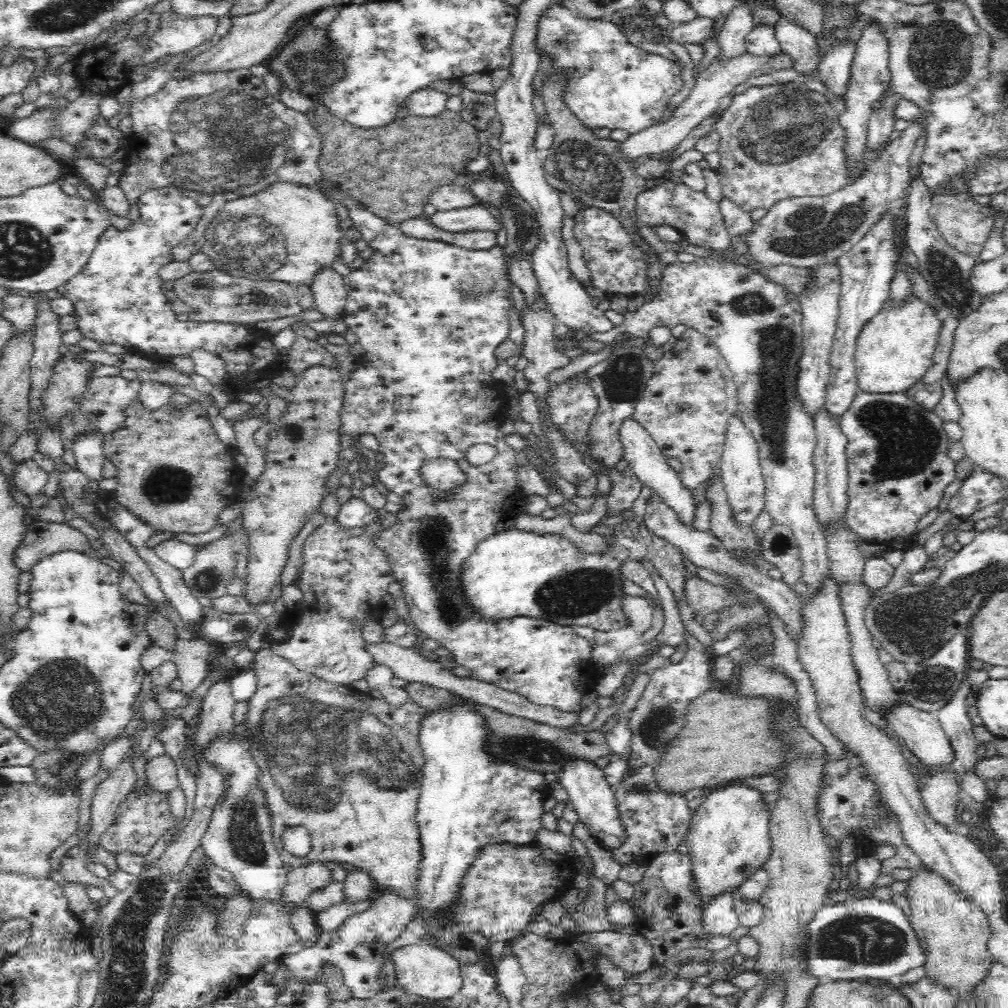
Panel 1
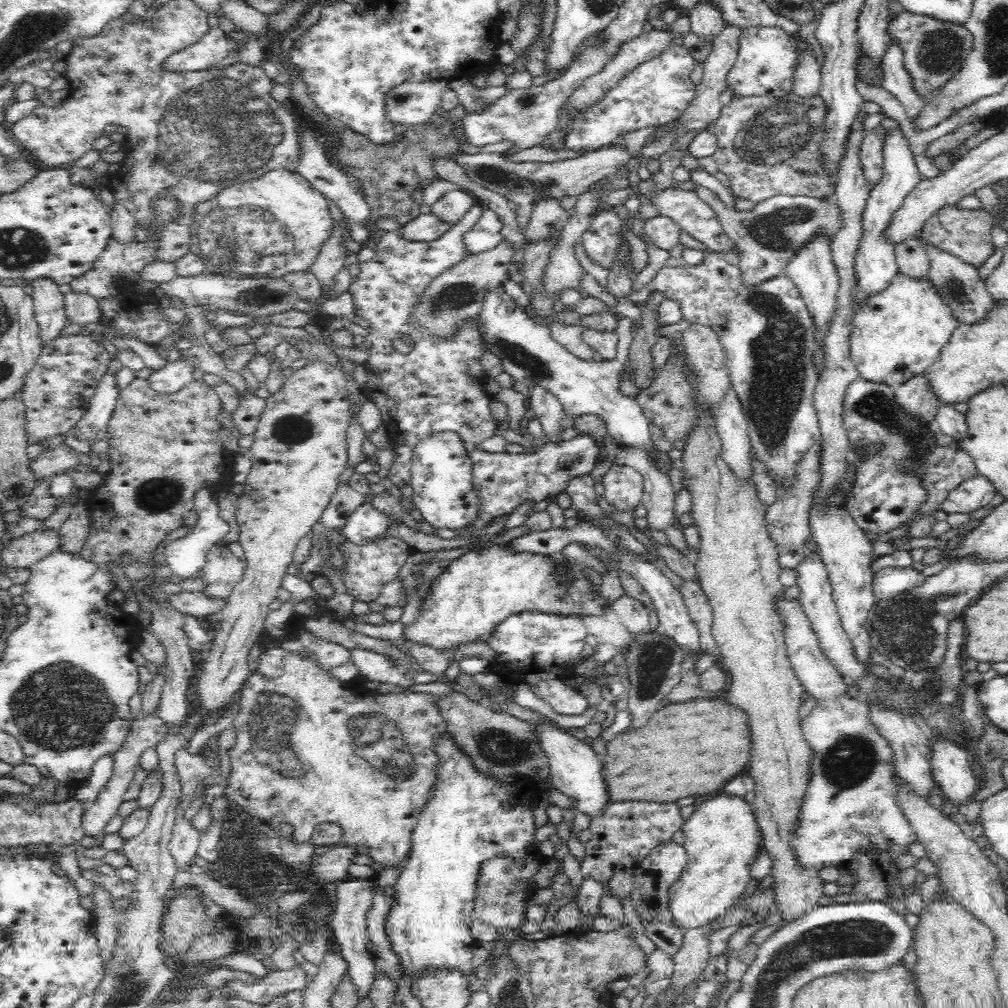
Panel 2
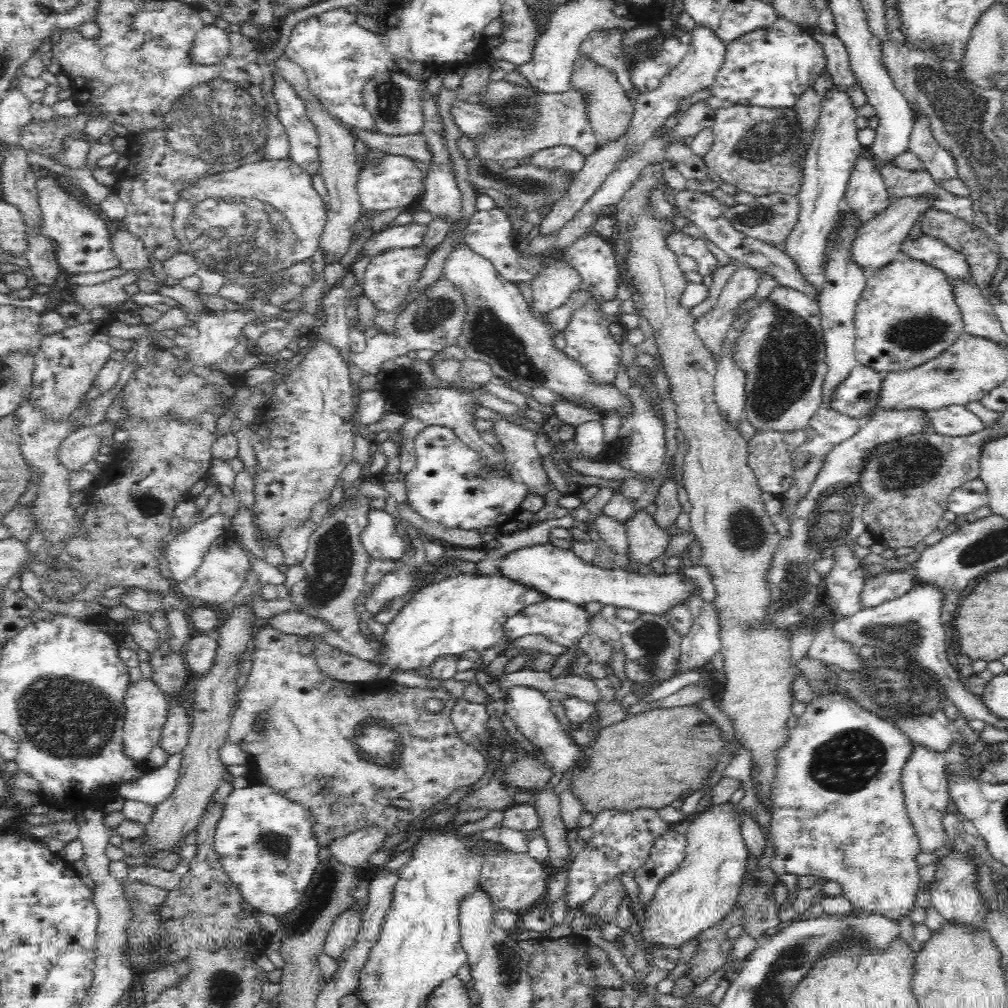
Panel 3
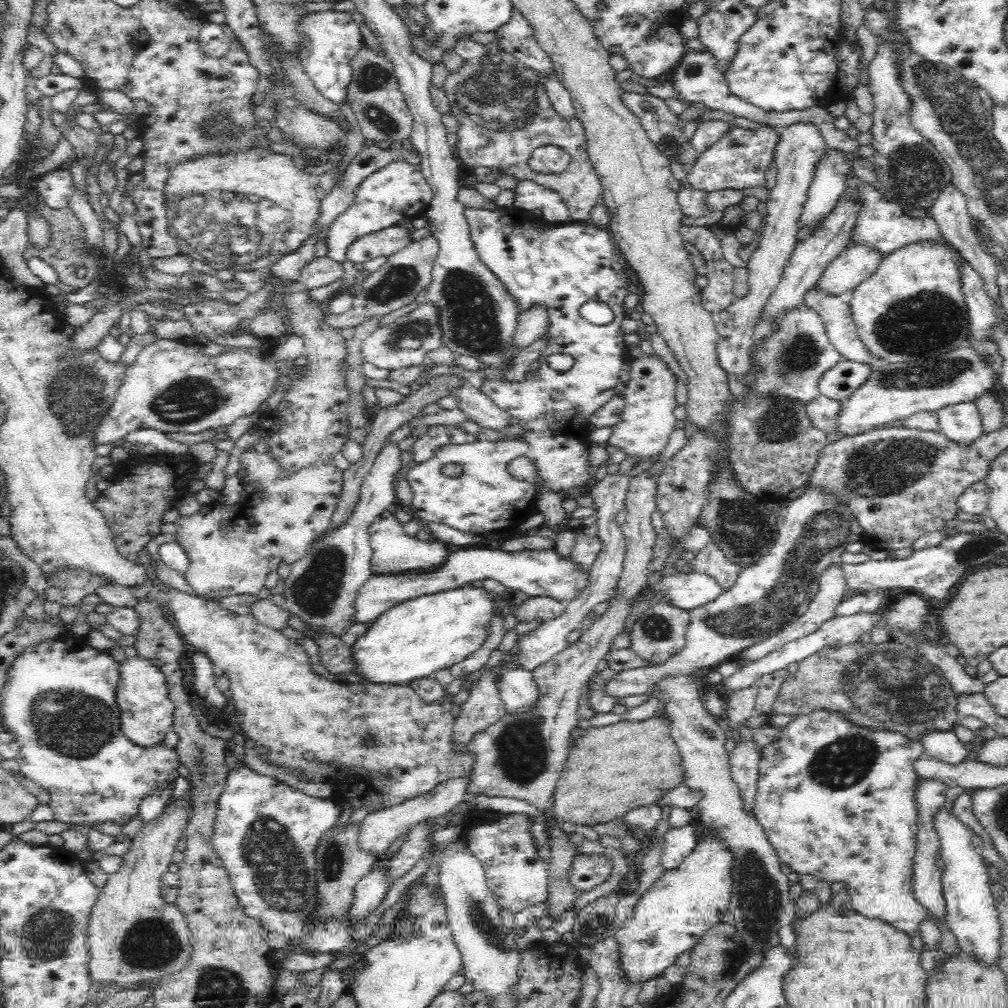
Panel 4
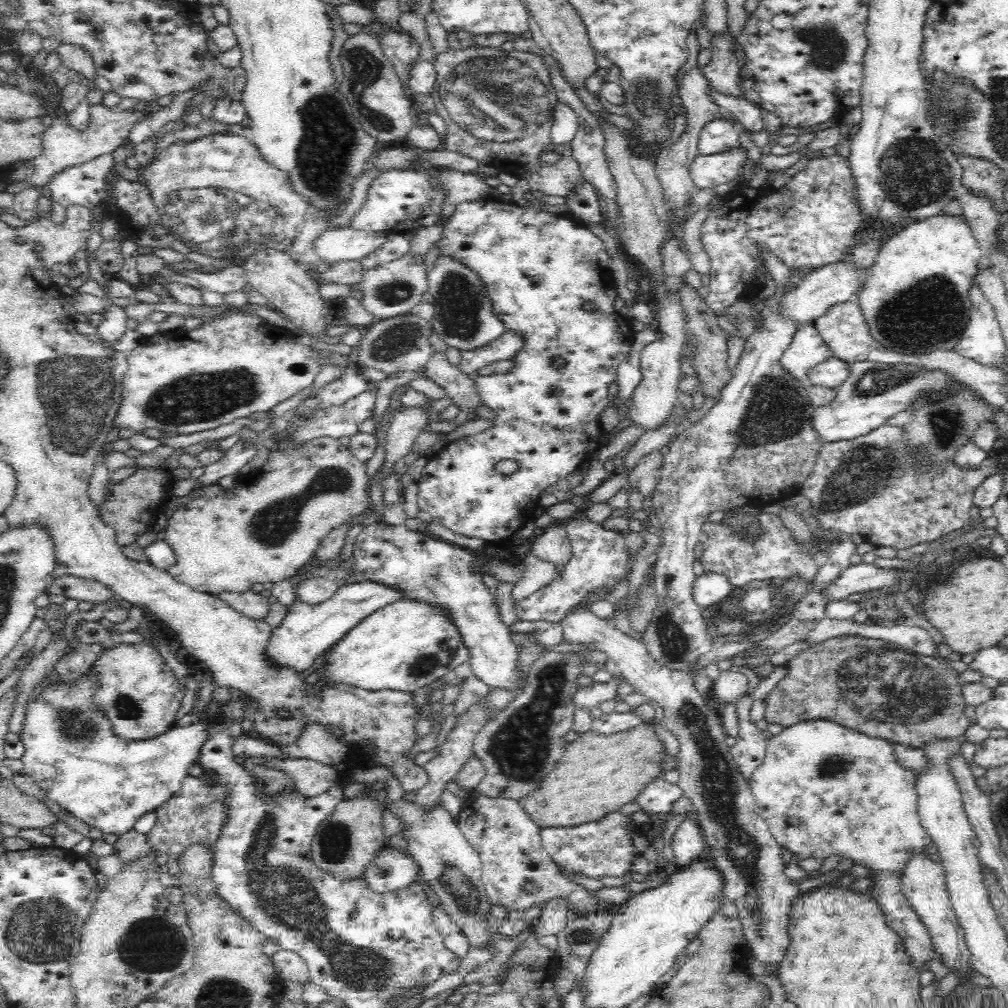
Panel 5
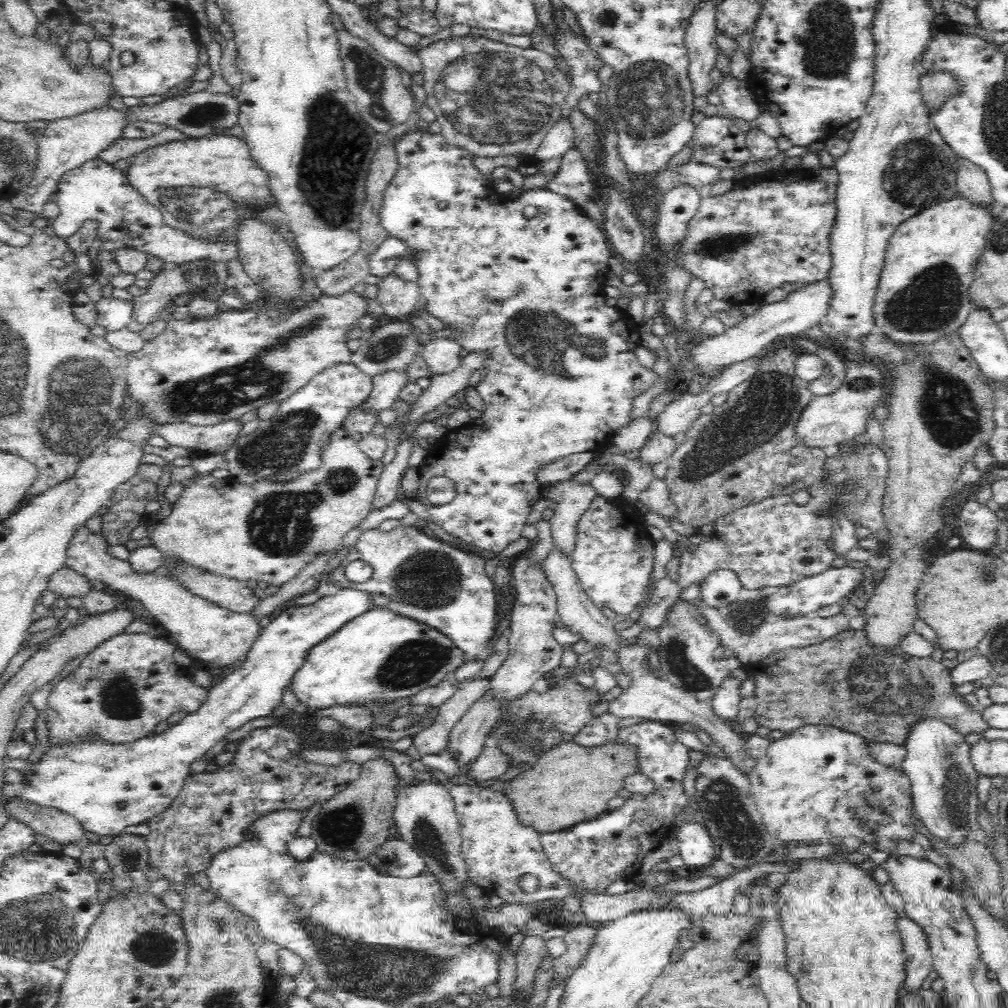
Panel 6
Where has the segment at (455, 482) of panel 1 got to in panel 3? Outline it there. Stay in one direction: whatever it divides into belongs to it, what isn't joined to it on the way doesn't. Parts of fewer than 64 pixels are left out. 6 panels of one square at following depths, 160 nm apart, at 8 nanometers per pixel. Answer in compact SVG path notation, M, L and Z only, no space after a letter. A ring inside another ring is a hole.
M428 426L414 440L416 466L403 481L407 505L424 520L462 529L488 528L516 521L526 498L527 486L488 463L478 451L466 446L448 427Z

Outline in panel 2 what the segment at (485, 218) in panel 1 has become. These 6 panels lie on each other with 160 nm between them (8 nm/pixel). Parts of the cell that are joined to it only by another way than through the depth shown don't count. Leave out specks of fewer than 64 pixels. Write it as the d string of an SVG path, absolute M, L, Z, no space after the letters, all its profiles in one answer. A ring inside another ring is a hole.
M428 213L417 216L405 225L400 225L397 233L402 240L408 242L432 242L440 238L440 235L449 228L450 226L444 224L432 213Z

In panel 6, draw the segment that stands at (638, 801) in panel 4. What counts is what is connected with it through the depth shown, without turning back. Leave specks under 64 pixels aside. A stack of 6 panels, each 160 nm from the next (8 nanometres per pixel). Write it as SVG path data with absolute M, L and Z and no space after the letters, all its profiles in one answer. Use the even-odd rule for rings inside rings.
M564 742L543 752L523 772L500 787L509 799L517 821L539 833L556 832L586 822L607 812L608 801L622 789L625 776L637 772L635 750L612 742L594 748L582 748L574 742Z

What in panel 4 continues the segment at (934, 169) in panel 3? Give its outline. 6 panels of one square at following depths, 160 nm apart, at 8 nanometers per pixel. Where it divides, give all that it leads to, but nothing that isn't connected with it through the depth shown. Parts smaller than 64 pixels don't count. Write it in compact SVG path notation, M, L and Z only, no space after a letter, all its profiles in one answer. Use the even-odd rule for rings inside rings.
M953 184L948 186L936 198L936 202L931 206L931 216L937 222L941 236L954 246L963 254L964 262L975 270L981 278L983 289L986 294L993 300L993 303L1002 308L1002 301L1000 300L1000 287L998 287L998 267L990 256L982 251L982 247L978 242L977 236L973 231L973 218L968 212L968 203L964 195L954 188Z

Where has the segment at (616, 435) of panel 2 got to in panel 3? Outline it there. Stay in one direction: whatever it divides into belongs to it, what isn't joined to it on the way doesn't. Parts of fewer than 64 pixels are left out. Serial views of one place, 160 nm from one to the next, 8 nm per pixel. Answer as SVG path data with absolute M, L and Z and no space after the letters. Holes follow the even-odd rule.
M466 229L460 230L462 240L452 244L442 266L441 278L461 294L463 300L465 315L455 345L464 348L466 358L485 362L498 379L516 381L531 388L546 386L571 404L591 400L600 406L602 415L617 410L618 416L623 417L629 411L628 393L620 394L615 384L587 384L585 371L575 362L565 360L561 351L554 347L554 338L549 336L547 325L529 315L522 292L500 275L492 262L477 254L464 241L465 233Z

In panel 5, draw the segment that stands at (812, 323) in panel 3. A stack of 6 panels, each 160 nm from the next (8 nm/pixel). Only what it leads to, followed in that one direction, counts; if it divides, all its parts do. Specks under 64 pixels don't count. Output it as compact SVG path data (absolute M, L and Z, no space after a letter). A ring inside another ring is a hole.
M812 325L798 326L796 334L792 338L792 344L787 352L782 356L782 365L796 375L802 385L808 388L811 382L805 377L805 370L822 359L832 357L832 351L823 342L822 338Z

